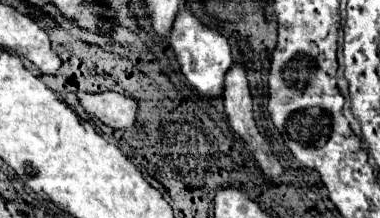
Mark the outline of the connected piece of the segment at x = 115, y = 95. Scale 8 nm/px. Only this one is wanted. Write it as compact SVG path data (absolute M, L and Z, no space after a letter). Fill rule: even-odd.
M77 90L77 100L85 108L89 116L95 116L103 124L115 128L115 130L125 130L135 124L137 116L137 102L119 94L119 92L81 92Z

